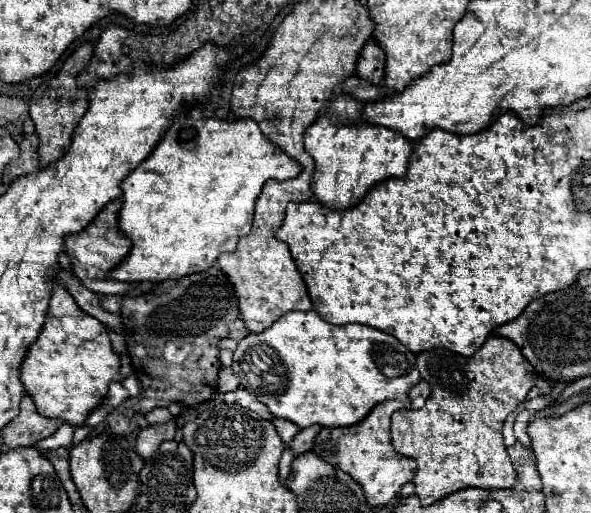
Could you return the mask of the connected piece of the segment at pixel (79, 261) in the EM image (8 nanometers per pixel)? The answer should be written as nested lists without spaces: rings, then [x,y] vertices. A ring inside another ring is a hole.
[[[121,198],[111,200],[91,222],[85,226],[81,232],[65,236],[65,252],[71,258],[71,272],[81,280],[85,288],[91,292],[101,292],[101,294],[123,294],[131,290],[129,284],[123,282],[113,282],[109,280],[107,272],[115,268],[129,252],[131,242],[125,240],[125,236],[117,228],[117,214],[121,210]],[[111,284],[123,284],[123,286],[111,286]]]

